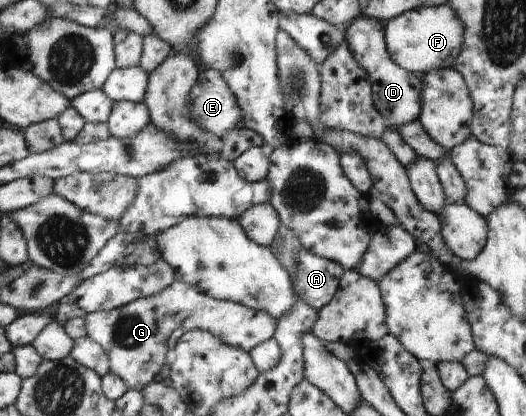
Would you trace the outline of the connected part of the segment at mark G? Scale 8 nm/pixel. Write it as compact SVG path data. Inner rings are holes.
M176 279L156 295L138 298L128 305L112 311L90 312L84 318L87 331L86 337L99 343L108 354L109 371L121 377L130 389L138 391L146 387L162 371L162 367L166 363L164 357L168 353L166 341L168 341L168 337L172 335L174 329L180 327L180 329L187 332L197 327L199 330L213 334L214 337L221 338L226 345L240 348L249 353L258 344L274 337L277 327L275 319L269 313L259 312L228 300L222 301L208 297L205 293L197 291L195 287Z

